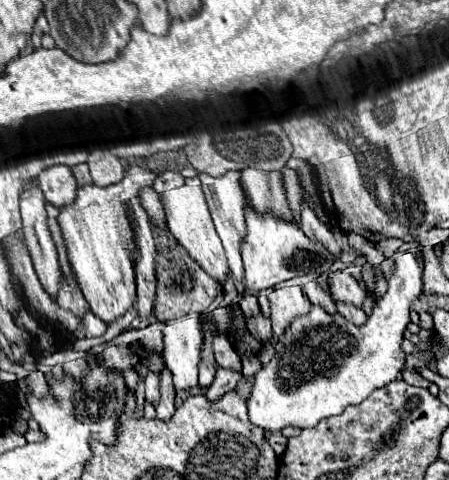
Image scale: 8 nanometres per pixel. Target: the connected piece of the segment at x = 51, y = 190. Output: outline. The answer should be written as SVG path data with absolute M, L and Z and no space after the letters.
M50 166L38 174L38 186L44 192L46 202L56 208L64 208L76 200L78 184L68 166Z

